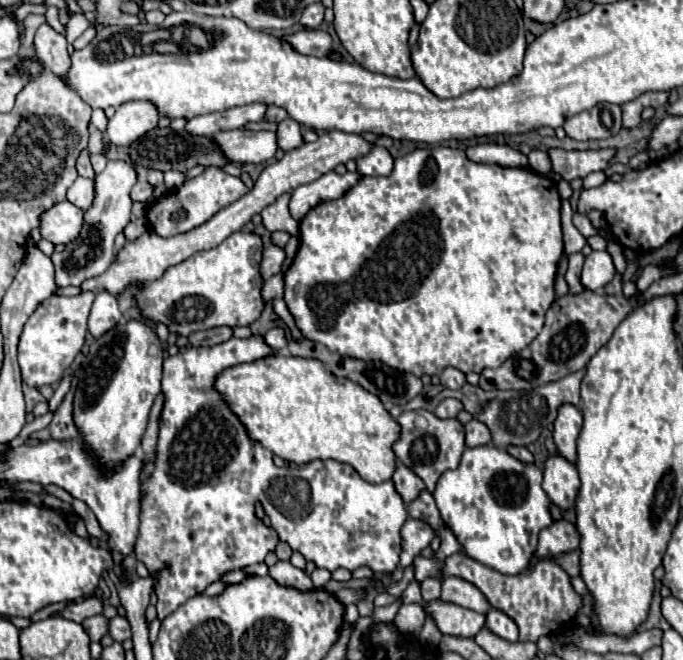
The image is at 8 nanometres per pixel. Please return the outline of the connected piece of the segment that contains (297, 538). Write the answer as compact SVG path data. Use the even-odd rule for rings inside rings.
M251 336L247 340L231 338L215 348L185 346L163 360L165 402L161 410L161 436L155 448L155 468L151 476L141 482L141 530L135 544L137 560L141 560L149 574L157 580L155 594L159 620L169 616L191 596L203 592L227 570L241 570L243 566L263 562L265 552L275 550L279 540L301 552L305 560L311 560L329 572L335 568L347 568L353 572L361 566L367 566L373 572L393 572L399 564L399 530L407 520L407 510L391 480L369 484L349 464L335 460L315 460L295 468L293 480L293 468L277 468L273 464L273 454L247 436L243 424L229 410L223 396L213 388L213 380L223 368L259 360L267 354L271 354L271 348L263 342L263 338ZM257 500L263 504L275 530L257 518Z

